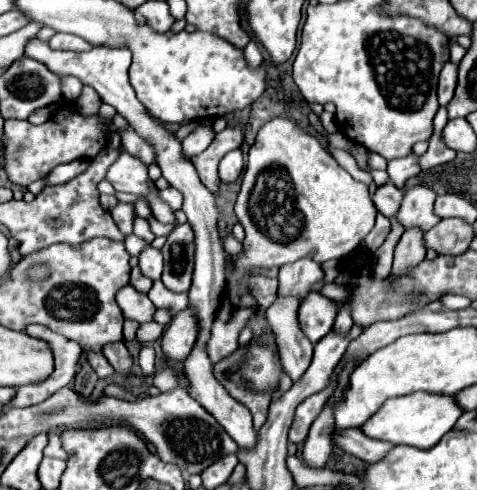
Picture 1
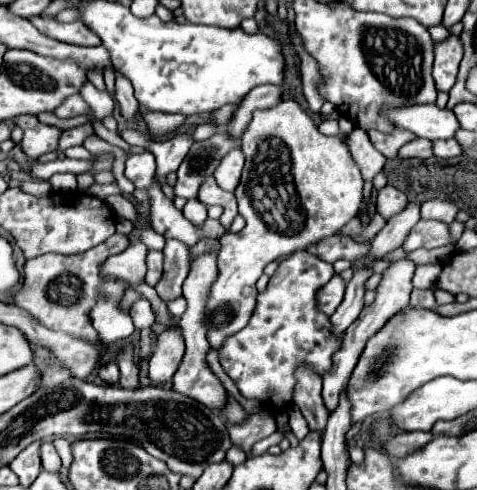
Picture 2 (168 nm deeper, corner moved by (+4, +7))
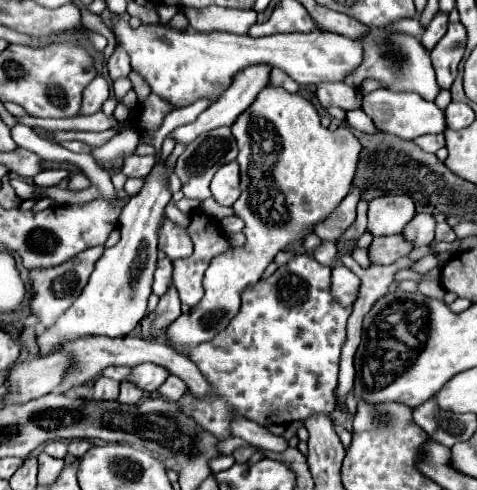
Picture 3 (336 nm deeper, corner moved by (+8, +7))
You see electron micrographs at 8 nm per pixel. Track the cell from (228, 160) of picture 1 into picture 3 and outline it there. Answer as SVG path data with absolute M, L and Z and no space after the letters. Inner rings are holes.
M232 161L228 165L222 165L210 185L212 197L226 207L232 207L232 203L240 195L240 171L238 171L238 161Z

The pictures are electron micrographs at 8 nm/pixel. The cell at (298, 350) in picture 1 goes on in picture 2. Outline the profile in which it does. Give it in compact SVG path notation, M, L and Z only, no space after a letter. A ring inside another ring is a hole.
M300 369L300 373L296 373L296 397L294 403L300 409L300 413L304 415L304 419L308 421L310 431L320 433L320 439L324 437L324 429L326 429L326 421L330 417L324 401L322 401L322 381L320 377L312 377L312 373L308 373L308 369Z

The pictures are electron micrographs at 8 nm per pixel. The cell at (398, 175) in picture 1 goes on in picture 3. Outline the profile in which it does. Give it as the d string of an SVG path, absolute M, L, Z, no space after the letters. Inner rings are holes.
M422 135L414 139L416 145L420 145L420 149L428 151L428 153L436 153L440 147L444 147L444 135Z

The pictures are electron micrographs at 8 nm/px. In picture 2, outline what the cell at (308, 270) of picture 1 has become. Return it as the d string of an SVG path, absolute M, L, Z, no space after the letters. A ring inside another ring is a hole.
M296 251L278 265L266 289L256 297L250 323L230 335L218 349L218 361L242 397L288 409L296 385L294 371L300 365L310 367L320 377L330 371L332 355L340 349L342 335L334 335L330 317L318 311L316 291L326 285L332 275L332 265L308 251Z

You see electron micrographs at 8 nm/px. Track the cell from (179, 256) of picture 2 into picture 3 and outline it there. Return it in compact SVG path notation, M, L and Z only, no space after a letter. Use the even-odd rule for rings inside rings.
M170 285L168 293L164 293L164 297L160 297L158 307L150 315L146 315L142 319L142 333L144 333L144 337L150 337L152 329L168 327L178 317L180 317L180 299L178 299L176 287Z

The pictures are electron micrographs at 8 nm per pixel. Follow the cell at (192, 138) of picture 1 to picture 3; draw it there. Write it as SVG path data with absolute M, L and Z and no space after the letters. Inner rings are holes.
M158 157L156 165L152 167L152 171L148 173L148 177L144 179L144 187L140 193L136 195L128 195L128 193L118 193L120 199L128 199L126 205L122 207L122 213L120 213L120 233L122 233L122 239L112 247L112 249L106 249L104 255L96 261L94 265L94 271L88 279L88 285L82 289L78 301L52 325L48 327L36 341L38 341L38 347L40 347L40 355L50 355L54 351L54 347L58 347L60 343L66 343L66 341L72 341L76 337L82 337L82 335L106 335L106 337L126 337L136 325L138 321L146 315L146 303L148 303L148 297L152 293L152 273L156 269L156 253L158 253L158 227L160 227L160 221L164 219L164 207L168 205L172 193L168 191L168 163L166 159Z

